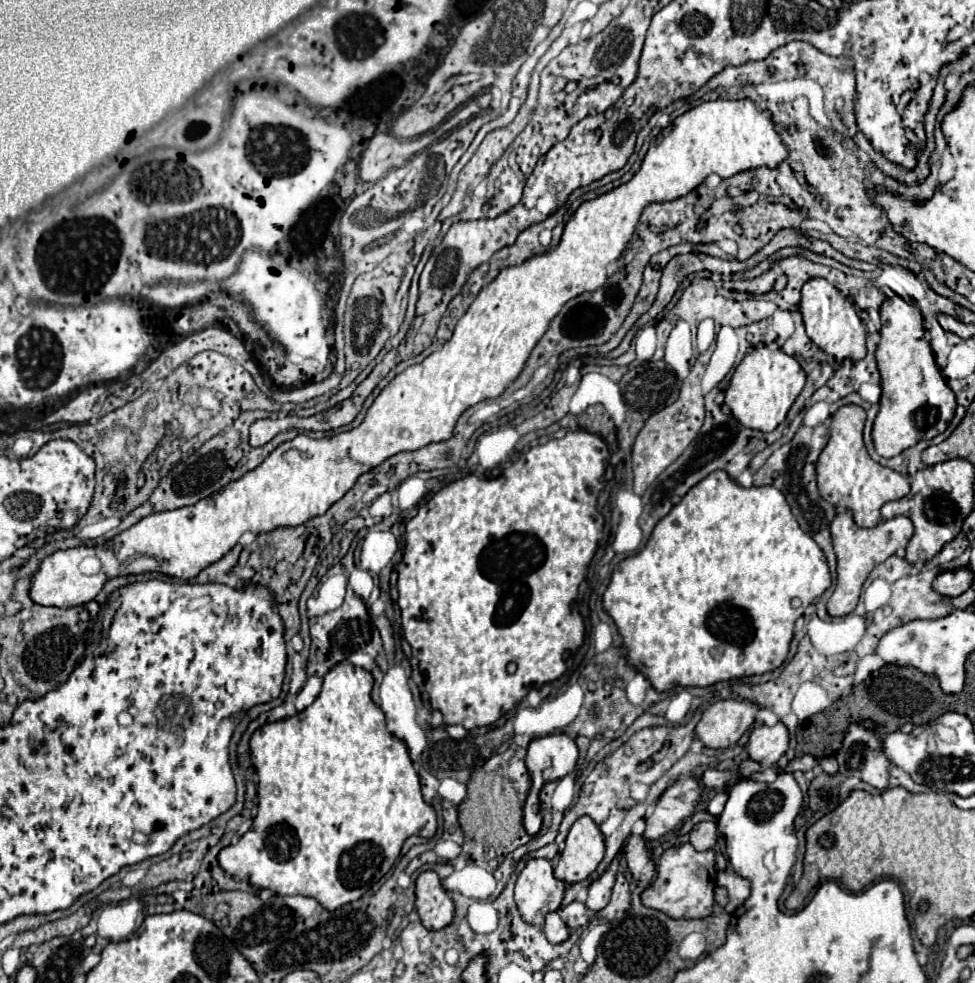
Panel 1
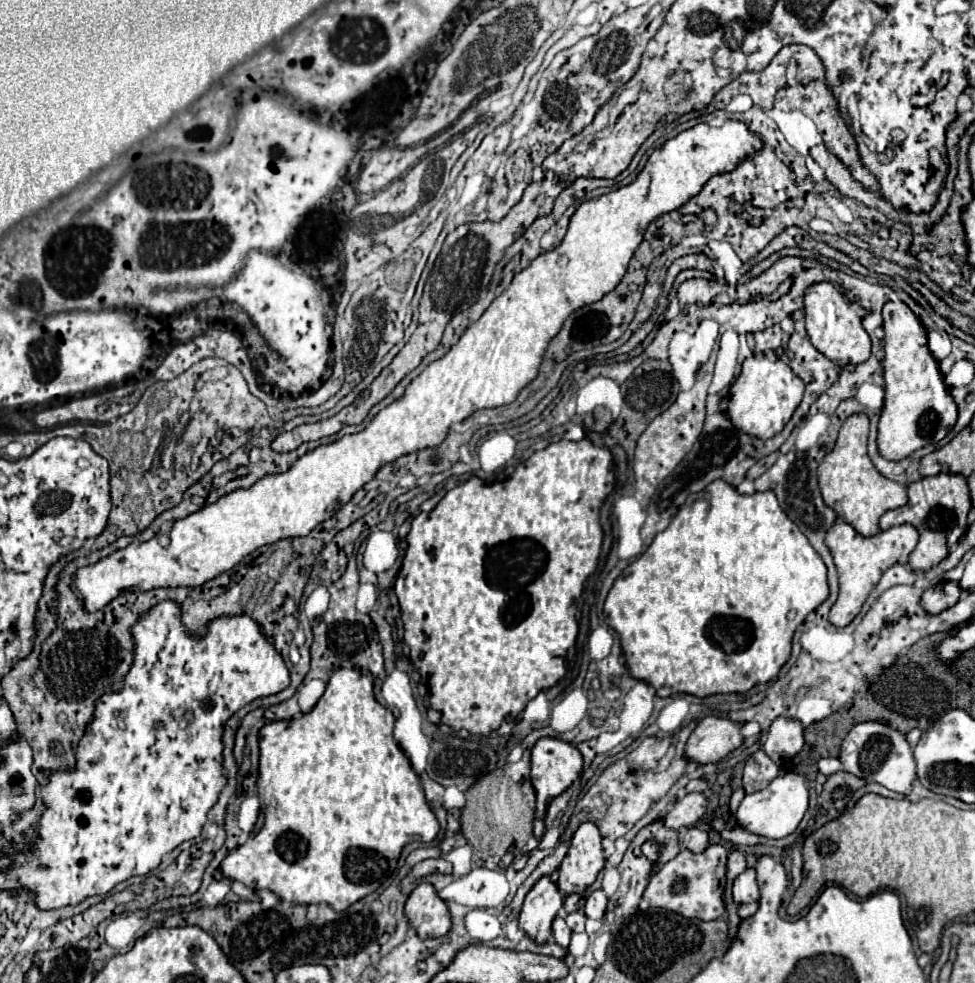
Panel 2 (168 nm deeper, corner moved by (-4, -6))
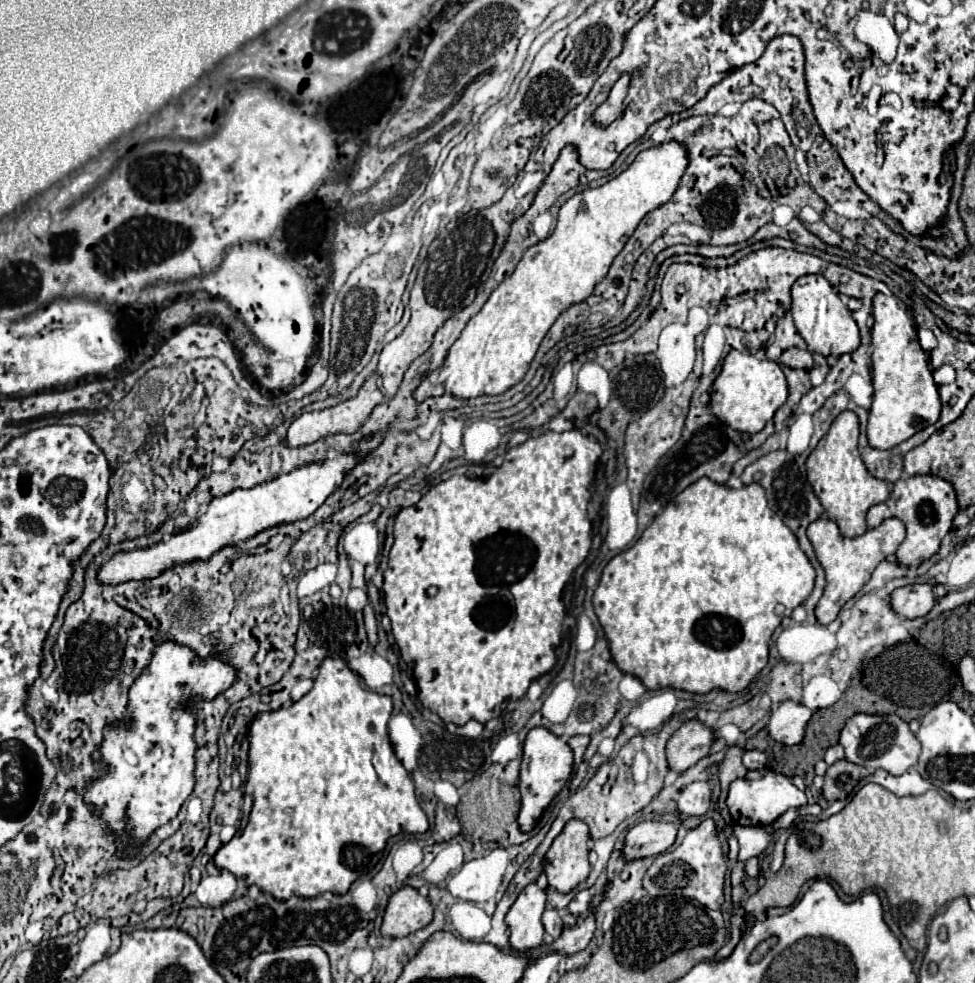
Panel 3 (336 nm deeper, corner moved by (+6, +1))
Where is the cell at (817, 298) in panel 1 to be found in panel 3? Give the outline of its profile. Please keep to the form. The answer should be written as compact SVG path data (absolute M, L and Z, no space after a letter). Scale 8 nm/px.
M822 274L800 276L792 286L792 318L796 330L806 340L811 353L830 356L842 356L846 352L854 352L860 346L858 324L852 318L852 312L842 304L837 286L834 286Z

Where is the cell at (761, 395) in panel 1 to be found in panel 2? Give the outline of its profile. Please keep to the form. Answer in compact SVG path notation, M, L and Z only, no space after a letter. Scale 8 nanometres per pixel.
M750 357L742 363L742 371L730 387L728 417L736 429L758 439L770 439L778 435L790 421L794 409L802 401L802 395L804 381L788 367L788 363L784 363L782 359L770 361L766 357Z

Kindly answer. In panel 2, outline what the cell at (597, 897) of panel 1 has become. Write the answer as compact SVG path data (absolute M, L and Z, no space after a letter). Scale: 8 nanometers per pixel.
M598 889L598 891L588 895L586 905L584 905L584 913L590 919L602 919L604 913L606 913L606 905L608 905L608 897L606 897L606 893L602 889Z

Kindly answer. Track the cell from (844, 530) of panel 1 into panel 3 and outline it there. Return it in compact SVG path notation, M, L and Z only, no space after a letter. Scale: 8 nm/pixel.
M818 518L808 526L808 540L814 546L818 562L826 572L826 588L816 604L816 620L820 624L830 624L836 620L840 608L862 590L862 586L870 580L874 568L888 556L894 554L906 536L906 528L898 518L886 518L878 528L870 528L866 534L856 538L844 538L836 526L836 522L828 518Z

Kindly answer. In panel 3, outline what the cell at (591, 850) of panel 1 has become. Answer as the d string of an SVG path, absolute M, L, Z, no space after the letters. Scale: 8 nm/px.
M570 820L548 848L544 874L560 894L568 894L588 878L588 840L588 826L582 820Z

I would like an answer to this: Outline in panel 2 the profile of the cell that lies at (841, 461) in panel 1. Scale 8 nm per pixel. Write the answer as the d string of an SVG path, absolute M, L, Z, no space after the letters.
M856 413L844 419L834 449L822 459L818 467L818 485L824 503L832 507L836 515L846 523L850 523L860 535L870 537L880 533L878 519L886 511L902 507L908 501L908 495L904 485L890 481L876 471L866 453L866 441L868 441L868 415Z

